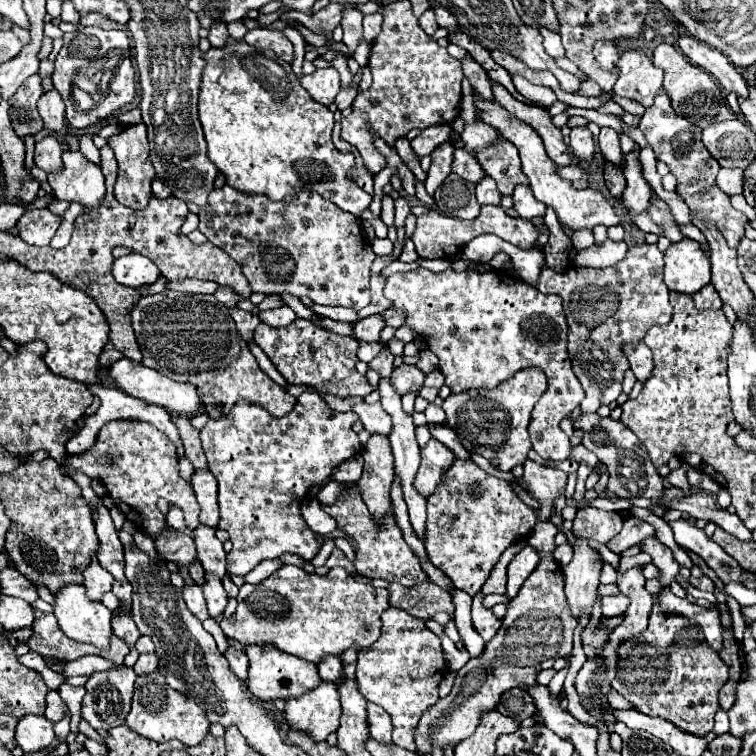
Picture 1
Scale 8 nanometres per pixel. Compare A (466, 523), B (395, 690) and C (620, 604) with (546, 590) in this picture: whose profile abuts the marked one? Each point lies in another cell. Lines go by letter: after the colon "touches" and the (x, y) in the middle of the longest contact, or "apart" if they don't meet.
A: touches (532, 528)
B: touches (418, 722)
C: apart

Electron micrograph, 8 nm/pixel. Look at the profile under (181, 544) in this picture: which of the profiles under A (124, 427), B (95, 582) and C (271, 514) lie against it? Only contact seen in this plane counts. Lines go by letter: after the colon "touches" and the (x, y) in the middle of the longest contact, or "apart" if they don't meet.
A: touches (163, 533)
B: apart
C: apart

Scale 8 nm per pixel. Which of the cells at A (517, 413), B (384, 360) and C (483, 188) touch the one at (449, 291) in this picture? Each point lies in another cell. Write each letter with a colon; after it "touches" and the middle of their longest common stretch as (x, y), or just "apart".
A: touches (503, 381)
B: apart
C: apart

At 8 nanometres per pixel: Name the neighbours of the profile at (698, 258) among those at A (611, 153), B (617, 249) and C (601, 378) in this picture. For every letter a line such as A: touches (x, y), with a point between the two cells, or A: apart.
A: apart
B: apart
C: touches (663, 273)

